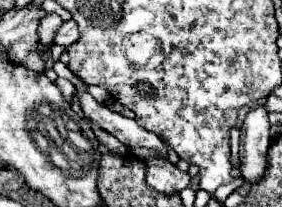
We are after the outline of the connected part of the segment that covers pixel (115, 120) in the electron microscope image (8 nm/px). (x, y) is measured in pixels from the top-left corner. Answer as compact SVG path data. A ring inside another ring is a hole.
M78 92L78 98L84 114L90 120L98 122L106 132L116 136L124 146L128 148L144 146L144 148L154 148L162 154L168 154L168 148L162 144L162 140L154 132L144 130L136 120L108 110L104 104L96 102L88 92Z

